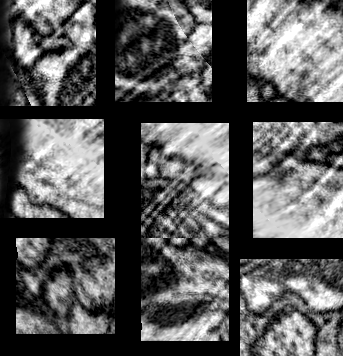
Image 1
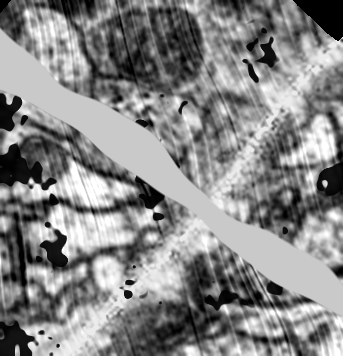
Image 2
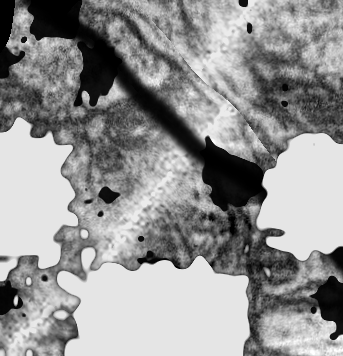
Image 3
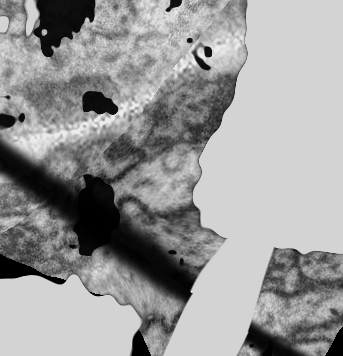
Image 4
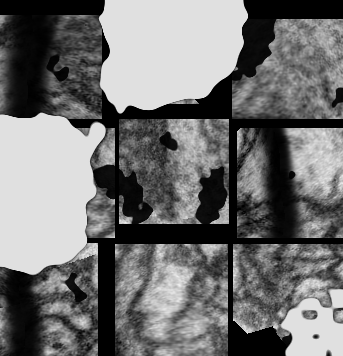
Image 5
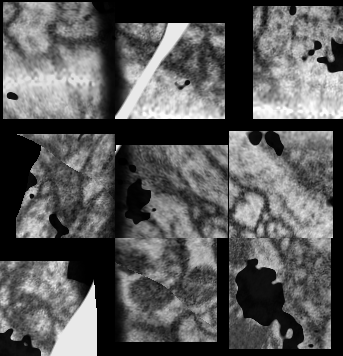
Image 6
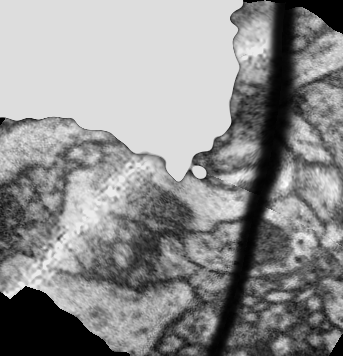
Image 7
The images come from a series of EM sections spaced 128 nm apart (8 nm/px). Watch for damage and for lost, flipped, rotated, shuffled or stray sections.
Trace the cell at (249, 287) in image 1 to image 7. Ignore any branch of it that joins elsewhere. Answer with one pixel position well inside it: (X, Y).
(308, 143)

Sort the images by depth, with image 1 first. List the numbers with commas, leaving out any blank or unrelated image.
1, 7, 6, 2, 3, 5, 4

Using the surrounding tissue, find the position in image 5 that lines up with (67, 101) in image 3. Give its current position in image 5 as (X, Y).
(49, 329)

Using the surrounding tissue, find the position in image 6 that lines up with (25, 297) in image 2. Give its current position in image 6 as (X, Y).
(292, 256)

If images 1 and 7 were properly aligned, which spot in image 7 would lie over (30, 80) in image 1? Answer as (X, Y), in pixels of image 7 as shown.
(245, 179)

